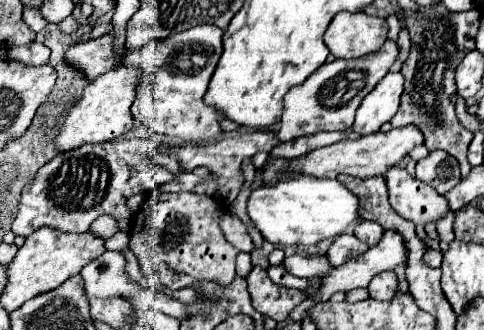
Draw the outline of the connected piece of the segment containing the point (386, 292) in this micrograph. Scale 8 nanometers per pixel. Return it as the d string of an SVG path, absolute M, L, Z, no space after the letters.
M382 272L380 276L372 278L372 284L368 286L370 298L376 300L392 300L398 292L398 278L394 272Z

